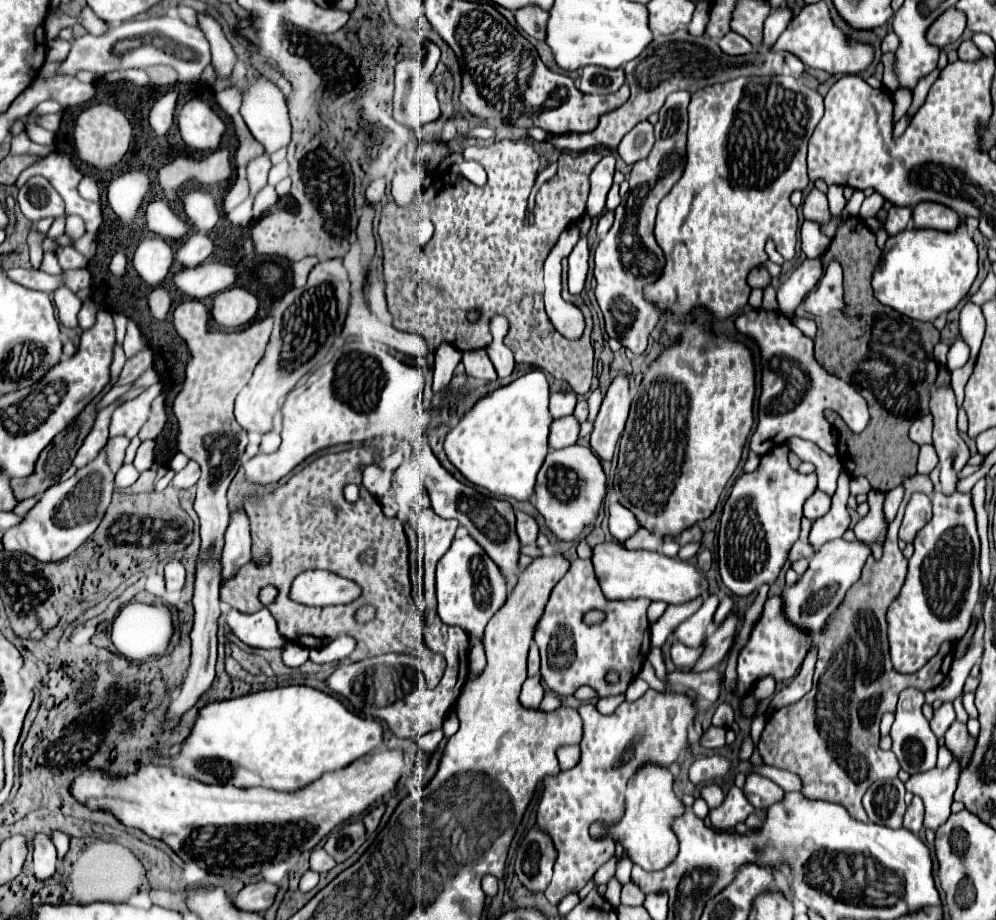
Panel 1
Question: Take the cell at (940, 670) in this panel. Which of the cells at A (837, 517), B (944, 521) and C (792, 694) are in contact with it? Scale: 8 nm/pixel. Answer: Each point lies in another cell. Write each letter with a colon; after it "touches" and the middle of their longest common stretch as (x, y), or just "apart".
A: apart
B: touches (887, 635)
C: touches (808, 690)

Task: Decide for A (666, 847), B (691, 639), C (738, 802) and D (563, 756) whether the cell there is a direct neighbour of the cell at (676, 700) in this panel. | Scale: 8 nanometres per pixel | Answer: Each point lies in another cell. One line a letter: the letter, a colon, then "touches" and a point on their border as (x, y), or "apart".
A: touches (623, 805)
B: apart
C: apart
D: touches (578, 760)

